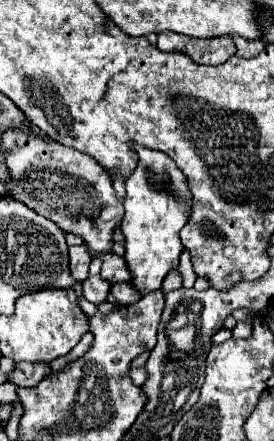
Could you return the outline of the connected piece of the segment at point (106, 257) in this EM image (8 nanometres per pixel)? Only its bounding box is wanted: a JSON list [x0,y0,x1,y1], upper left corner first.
[91,252,127,284]

